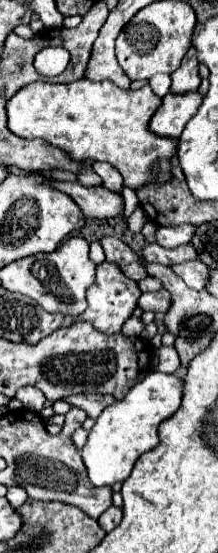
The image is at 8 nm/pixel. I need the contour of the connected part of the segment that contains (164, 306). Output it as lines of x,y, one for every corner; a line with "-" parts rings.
162,289
162,291
154,291
154,293
142,293
140,299
138,299
138,305
140,305
144,311
168,313
170,301
172,301
172,295
170,295
166,289

